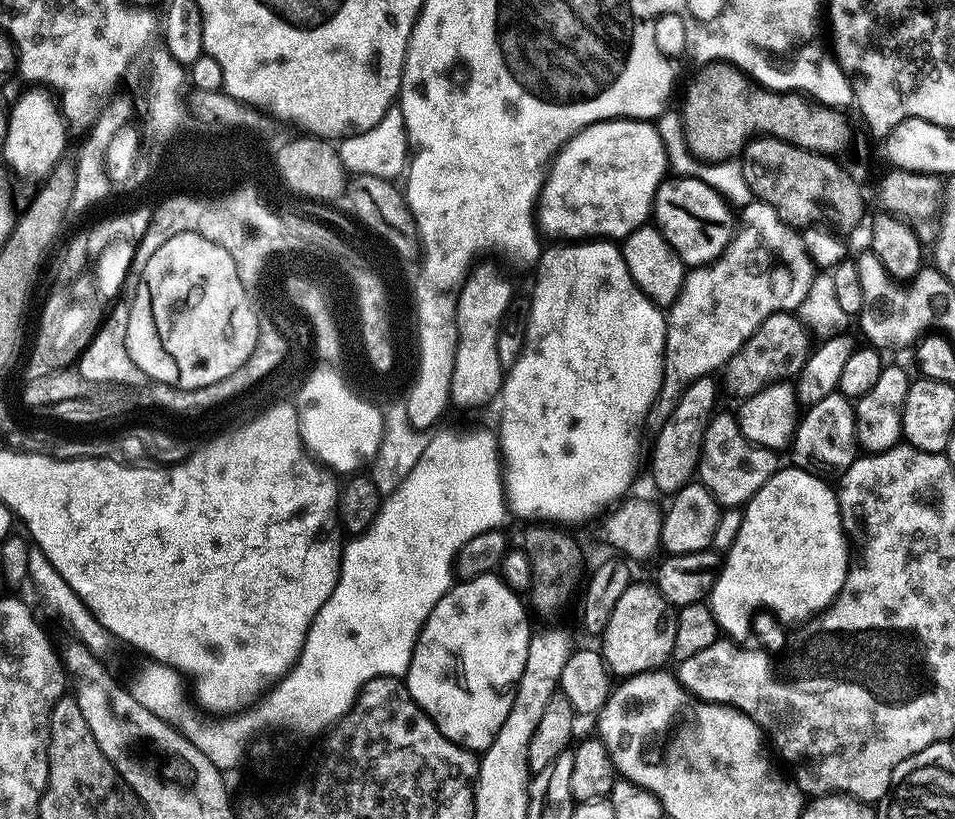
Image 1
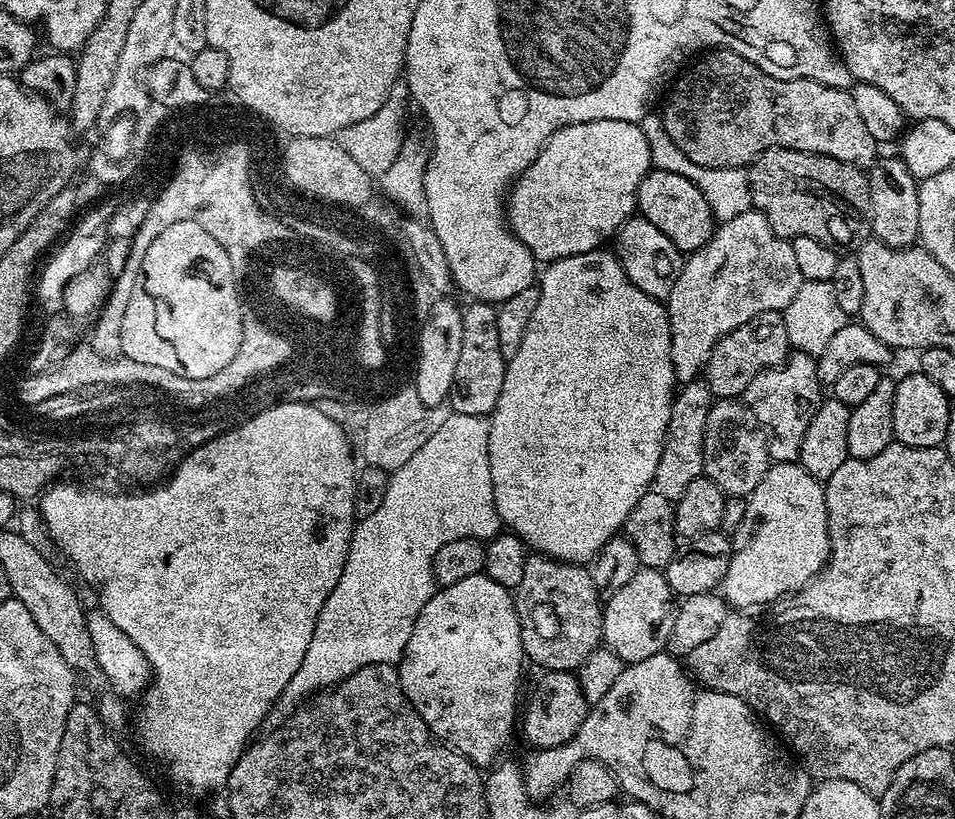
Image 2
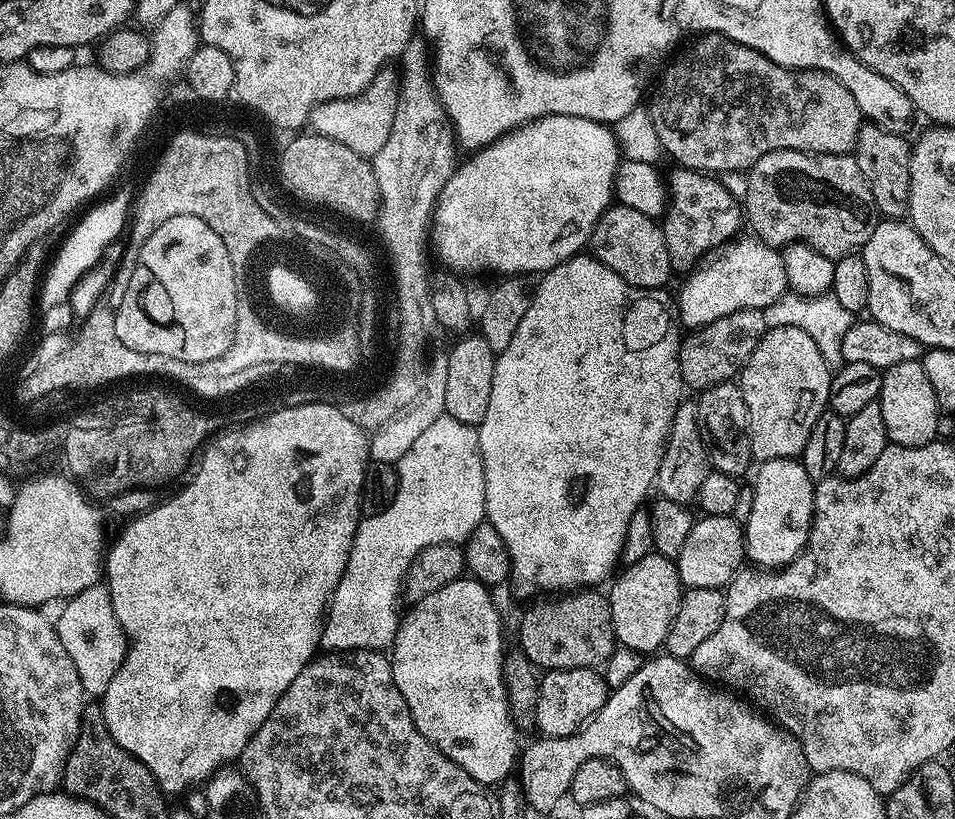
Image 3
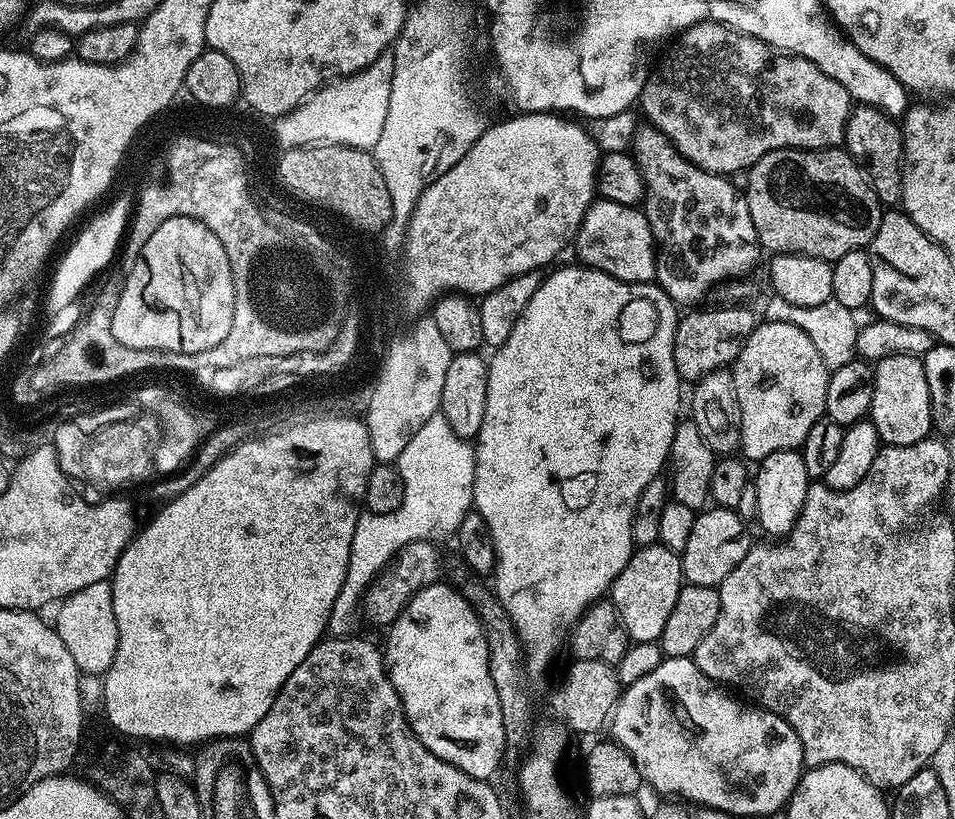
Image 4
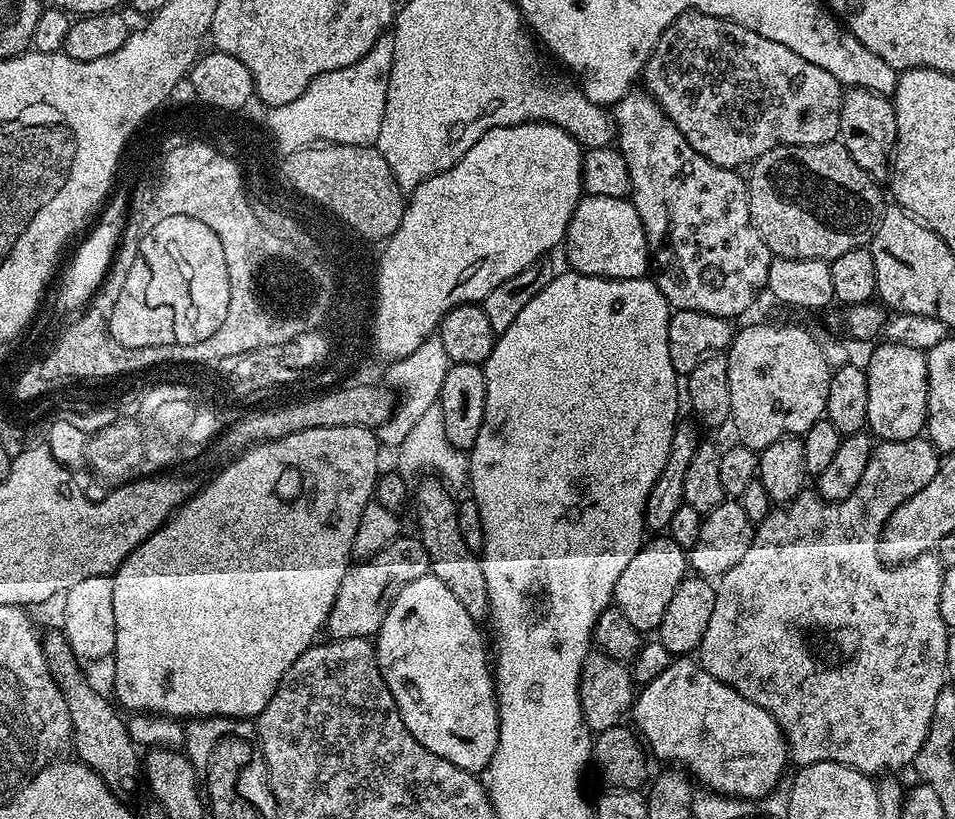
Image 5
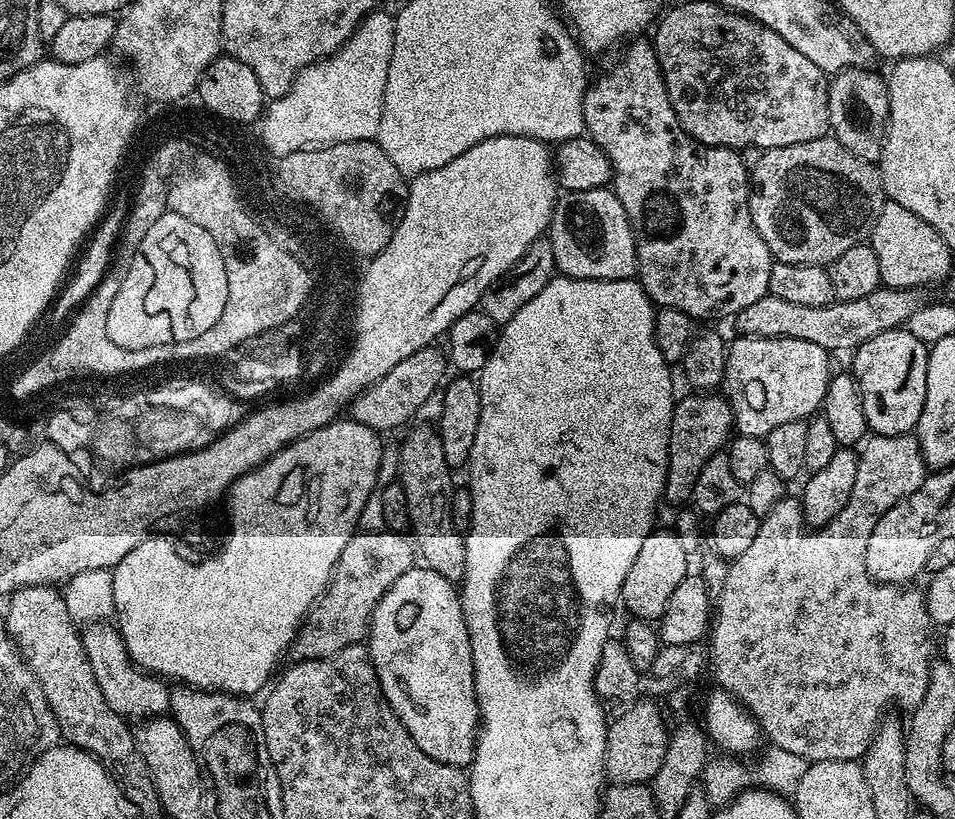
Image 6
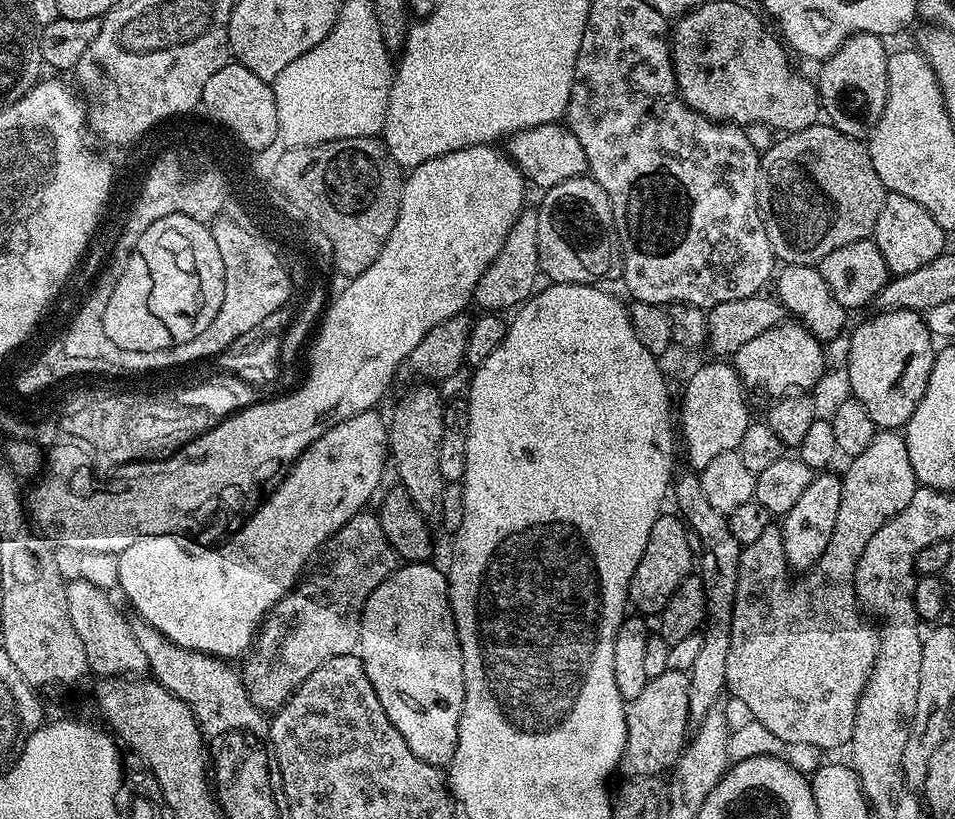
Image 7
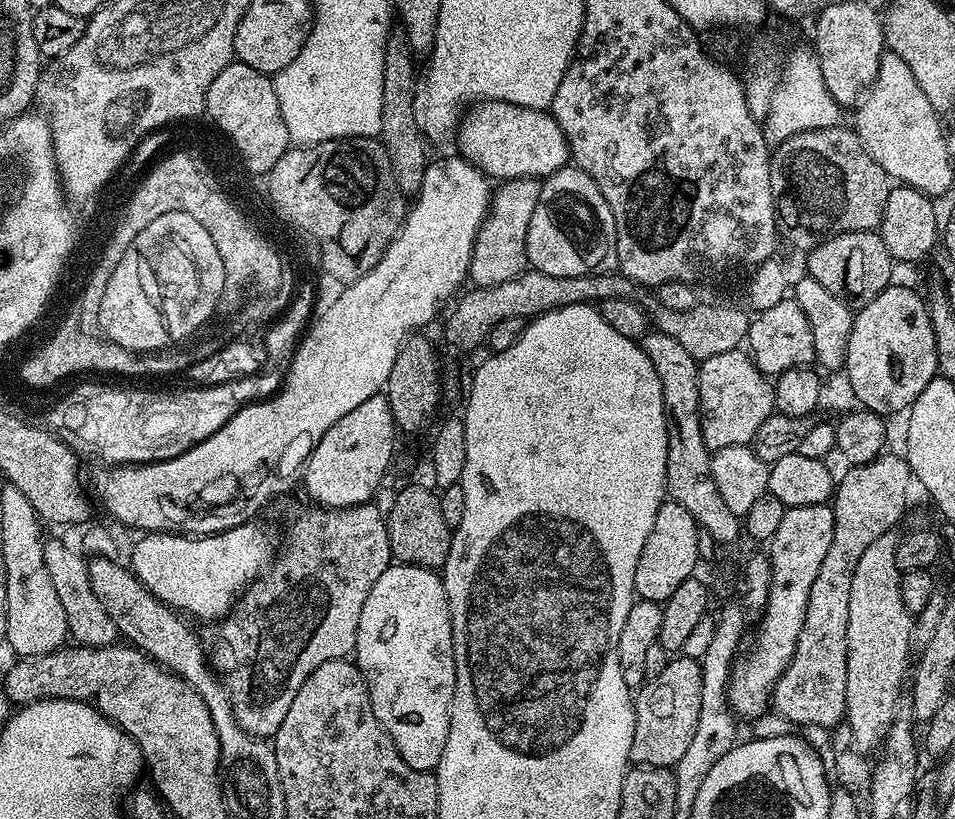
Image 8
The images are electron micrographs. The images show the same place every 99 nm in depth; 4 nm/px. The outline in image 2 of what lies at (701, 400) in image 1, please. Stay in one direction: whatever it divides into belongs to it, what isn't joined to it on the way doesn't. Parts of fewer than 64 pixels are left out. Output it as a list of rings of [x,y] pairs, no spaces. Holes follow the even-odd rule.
[[[703,380],[685,383],[673,399],[671,418],[663,442],[662,457],[659,458],[658,466],[655,467],[652,487],[654,492],[671,502],[682,496],[682,492],[694,478],[703,475],[704,428],[706,414],[709,413],[713,403],[713,394]]]

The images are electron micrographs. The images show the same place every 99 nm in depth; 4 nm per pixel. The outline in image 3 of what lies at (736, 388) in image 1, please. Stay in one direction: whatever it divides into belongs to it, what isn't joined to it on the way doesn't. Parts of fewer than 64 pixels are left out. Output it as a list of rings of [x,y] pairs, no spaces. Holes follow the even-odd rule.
[[[759,308],[738,310],[734,314],[726,314],[726,318],[718,318],[718,322],[710,322],[704,328],[695,329],[689,335],[692,337],[689,340],[687,337],[680,345],[680,376],[684,380],[685,385],[689,389],[703,390],[735,381],[746,366],[750,354],[754,354],[758,342],[762,342],[762,338],[768,333],[768,330],[766,318],[763,317]]]

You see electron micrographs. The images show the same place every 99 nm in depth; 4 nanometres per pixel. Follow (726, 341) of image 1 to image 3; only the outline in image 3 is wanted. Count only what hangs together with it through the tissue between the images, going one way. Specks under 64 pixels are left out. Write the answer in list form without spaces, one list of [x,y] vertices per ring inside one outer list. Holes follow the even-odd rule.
[[[737,235],[707,252],[685,277],[687,280],[680,290],[680,300],[678,296],[678,320],[685,329],[704,328],[710,322],[718,322],[718,318],[726,318],[726,314],[734,314],[738,310],[747,308],[763,310],[789,291],[783,255],[755,235],[744,235]]]

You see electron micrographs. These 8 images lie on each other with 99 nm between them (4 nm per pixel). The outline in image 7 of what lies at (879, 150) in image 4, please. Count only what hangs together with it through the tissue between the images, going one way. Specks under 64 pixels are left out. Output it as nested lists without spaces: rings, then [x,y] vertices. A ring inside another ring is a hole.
[[[857,32],[834,55],[819,65],[818,91],[823,115],[842,134],[858,141],[872,135],[886,106],[890,52],[884,49],[884,44],[881,37]]]

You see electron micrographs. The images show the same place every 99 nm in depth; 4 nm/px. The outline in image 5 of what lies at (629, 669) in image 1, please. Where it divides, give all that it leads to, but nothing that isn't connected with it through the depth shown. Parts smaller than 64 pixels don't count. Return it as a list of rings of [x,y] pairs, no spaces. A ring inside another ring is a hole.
[[[652,538],[647,541],[630,558],[630,563],[622,574],[618,574],[615,607],[630,621],[641,634],[655,633],[662,622],[662,614],[666,614],[666,606],[670,606],[670,598],[674,598],[674,590],[684,580],[690,565],[683,547],[680,547],[671,538]]]

